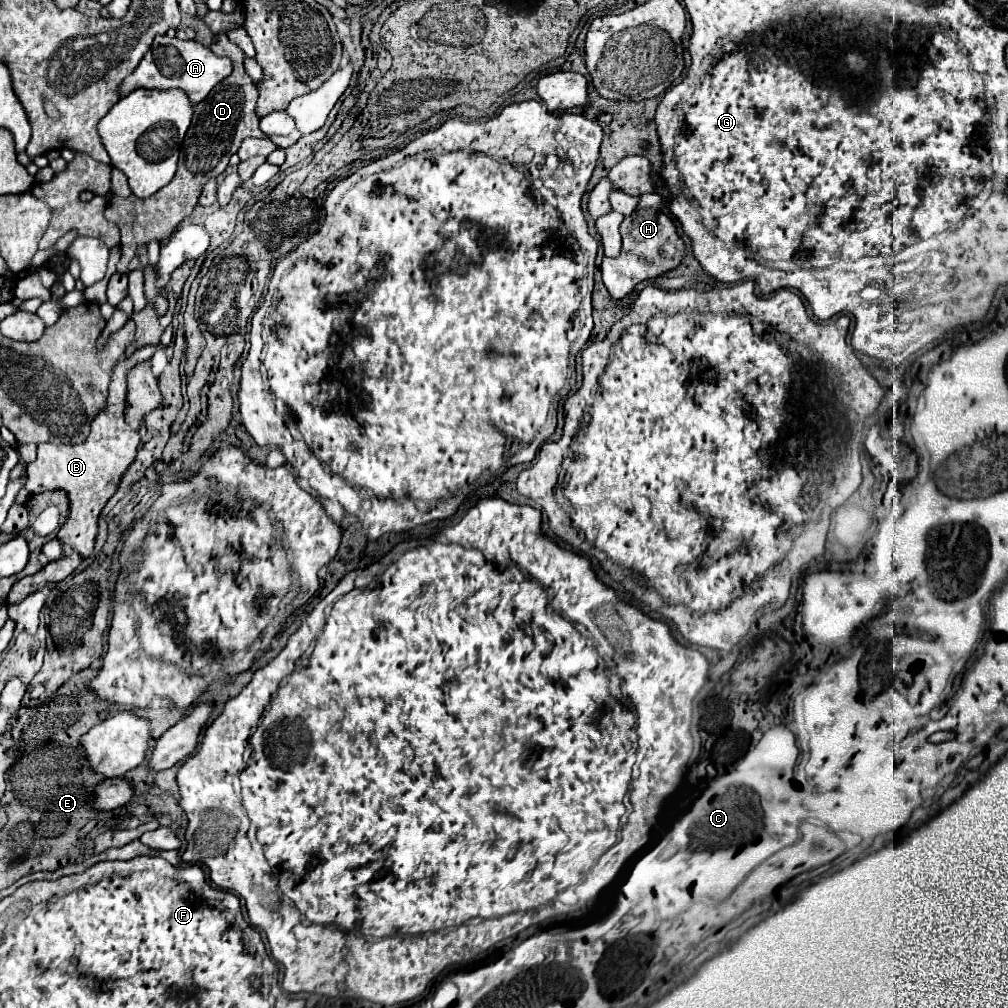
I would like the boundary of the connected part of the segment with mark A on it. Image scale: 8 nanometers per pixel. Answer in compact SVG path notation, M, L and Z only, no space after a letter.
M156 36L150 50L144 54L142 62L134 68L132 74L128 74L122 84L118 86L120 96L128 96L130 92L138 88L150 88L150 90L184 90L186 96L190 98L192 104L202 102L210 90L224 80L232 72L232 62L230 58L220 58L212 54L210 48L198 44L196 40L178 40L178 38L168 38L168 36Z

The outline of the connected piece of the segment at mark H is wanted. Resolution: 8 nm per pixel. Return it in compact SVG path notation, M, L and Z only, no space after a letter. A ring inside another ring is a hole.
M642 194L640 196L640 204L636 206L634 214L630 214L628 218L624 218L620 232L622 232L622 252L618 258L608 258L604 256L602 260L602 280L610 292L612 298L624 298L630 290L634 290L636 284L644 282L644 280L652 280L658 276L664 276L666 272L678 268L686 256L686 244L678 234L678 228L674 224L674 220L668 214L666 208L666 198L662 198L660 194ZM666 242L672 242L678 252L672 260L666 260L662 256L662 246Z

